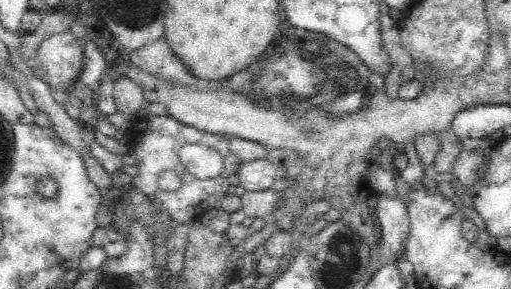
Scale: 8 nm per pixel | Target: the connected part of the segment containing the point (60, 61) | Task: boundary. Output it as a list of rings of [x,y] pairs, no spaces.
[[[69,29],[51,33],[43,40],[35,56],[28,60],[29,68],[45,71],[47,84],[53,91],[65,91],[83,72],[82,45]]]

